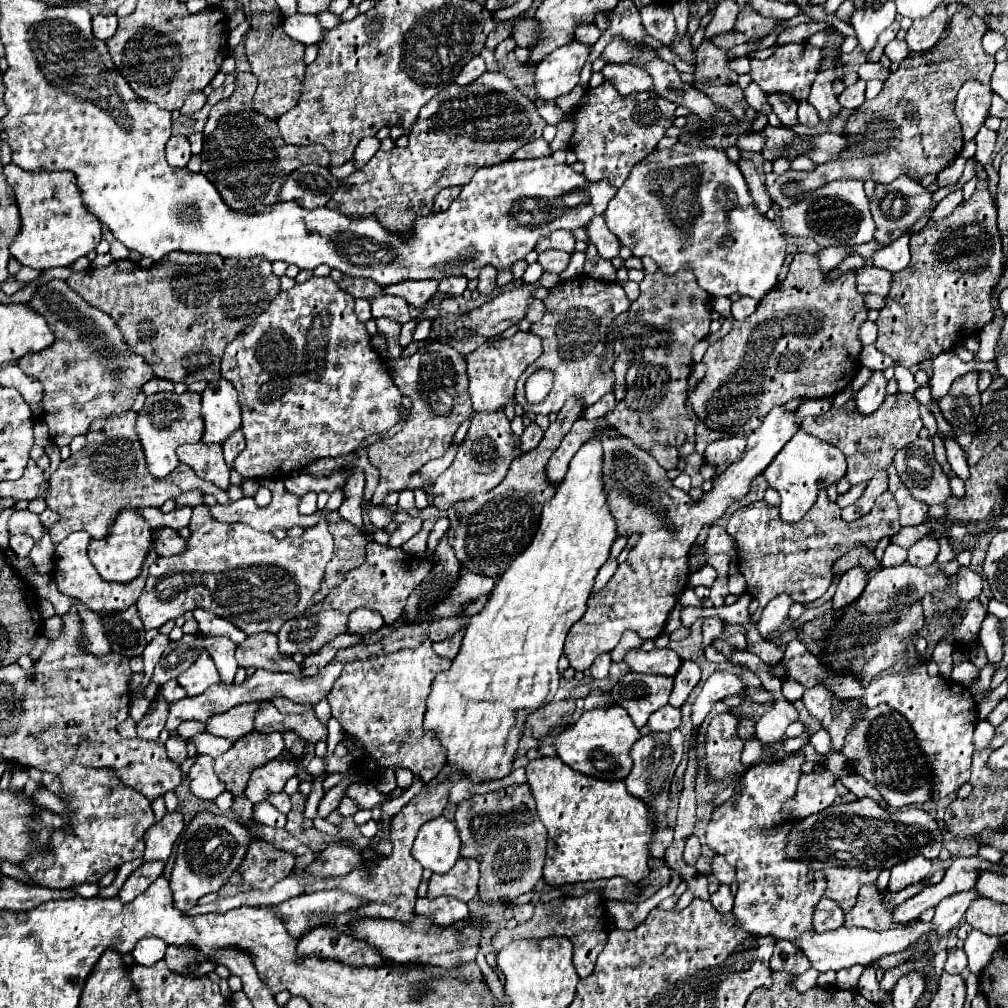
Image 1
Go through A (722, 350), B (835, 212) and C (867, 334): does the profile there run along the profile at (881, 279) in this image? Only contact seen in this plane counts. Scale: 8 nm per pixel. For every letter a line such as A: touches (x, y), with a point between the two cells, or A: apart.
A: touches (856, 285)
B: apart
C: apart

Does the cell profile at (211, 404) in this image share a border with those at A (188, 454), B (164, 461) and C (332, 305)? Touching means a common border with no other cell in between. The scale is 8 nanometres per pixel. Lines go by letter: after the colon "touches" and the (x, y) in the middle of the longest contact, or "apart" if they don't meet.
A: touches (211, 444)
B: touches (202, 417)
C: touches (238, 398)

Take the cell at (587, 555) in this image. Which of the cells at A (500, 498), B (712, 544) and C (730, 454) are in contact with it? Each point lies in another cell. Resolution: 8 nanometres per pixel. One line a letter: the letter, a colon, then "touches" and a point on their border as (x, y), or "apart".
A: touches (534, 533)
B: apart
C: apart

